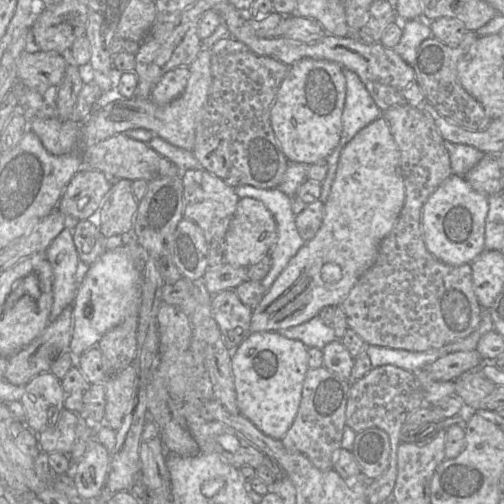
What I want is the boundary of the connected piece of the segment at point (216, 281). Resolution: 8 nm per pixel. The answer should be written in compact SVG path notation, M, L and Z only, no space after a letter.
M227 262L214 267L209 266L202 278L202 282L210 294L235 289L248 280L247 268L233 266Z

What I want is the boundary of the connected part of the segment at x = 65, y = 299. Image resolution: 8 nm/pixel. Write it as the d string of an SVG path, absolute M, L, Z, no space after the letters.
M65 216L64 229L49 244L45 255L53 271L53 305L50 321L67 306L72 306L78 290L76 273L81 261L73 241L73 229L78 220Z

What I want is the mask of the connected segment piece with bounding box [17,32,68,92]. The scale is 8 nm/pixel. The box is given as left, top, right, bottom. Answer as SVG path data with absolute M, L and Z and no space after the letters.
M31 32L28 34L26 50L18 59L18 80L31 90L44 92L51 86L58 87L66 74L65 58L55 52L39 51Z

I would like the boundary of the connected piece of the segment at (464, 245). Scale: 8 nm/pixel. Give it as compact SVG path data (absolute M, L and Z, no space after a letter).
M452 174L427 199L421 213L421 229L427 250L443 263L470 264L485 249L487 196L475 191L464 176Z

